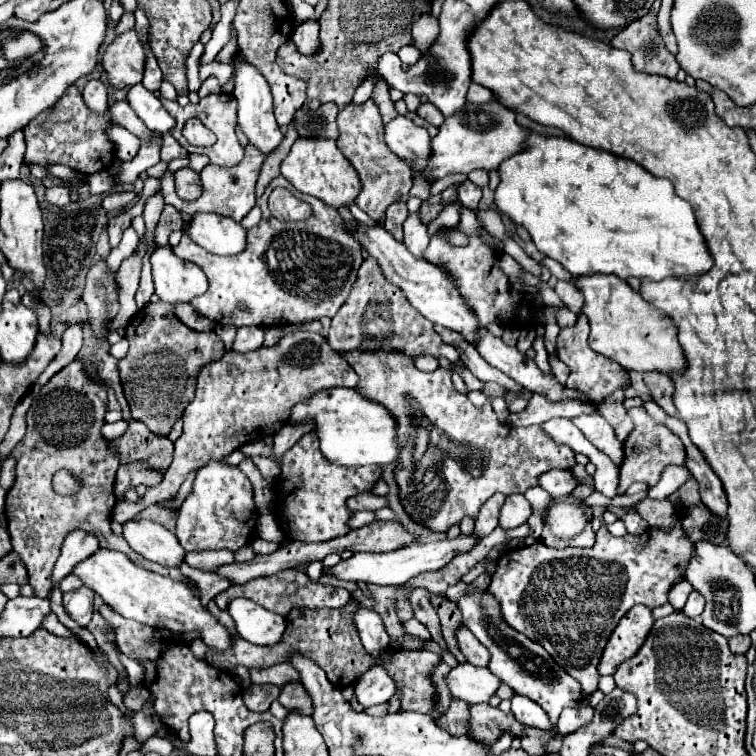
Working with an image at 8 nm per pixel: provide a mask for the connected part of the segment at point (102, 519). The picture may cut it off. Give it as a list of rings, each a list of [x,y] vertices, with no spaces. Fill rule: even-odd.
[[[74,360],[60,370],[34,398],[26,414],[26,436],[12,450],[12,456],[16,458],[16,482],[6,494],[6,518],[14,552],[20,554],[22,562],[26,564],[30,586],[40,598],[50,594],[50,576],[58,560],[62,540],[66,538],[66,532],[74,528],[98,532],[100,548],[124,552],[140,568],[188,582],[178,568],[164,568],[142,558],[122,536],[114,536],[110,530],[112,510],[116,506],[114,478],[120,462],[116,452],[100,436],[104,412],[108,410],[106,404],[106,386],[100,380],[90,380],[84,374],[82,360]],[[56,468],[66,468],[82,484],[82,488],[70,496],[52,492],[52,476]]]

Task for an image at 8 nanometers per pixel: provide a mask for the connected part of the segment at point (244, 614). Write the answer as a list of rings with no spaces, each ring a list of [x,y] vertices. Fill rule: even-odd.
[[[236,598],[228,606],[230,616],[236,622],[236,632],[250,644],[274,646],[282,640],[286,630],[286,618],[274,614],[246,598]]]

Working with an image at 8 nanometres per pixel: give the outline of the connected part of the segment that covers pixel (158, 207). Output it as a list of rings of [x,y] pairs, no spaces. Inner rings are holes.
[[[156,192],[152,196],[146,198],[146,204],[144,204],[144,222],[146,222],[146,230],[148,230],[148,240],[154,242],[154,230],[156,230],[156,224],[158,224],[158,218],[160,218],[160,212],[164,208],[164,198],[162,198],[162,192]]]

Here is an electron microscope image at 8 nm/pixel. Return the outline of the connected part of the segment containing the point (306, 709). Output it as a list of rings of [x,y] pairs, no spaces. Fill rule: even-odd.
[[[302,684],[282,686],[278,702],[288,710],[296,710],[296,712],[304,712],[304,716],[312,716],[312,700]]]

